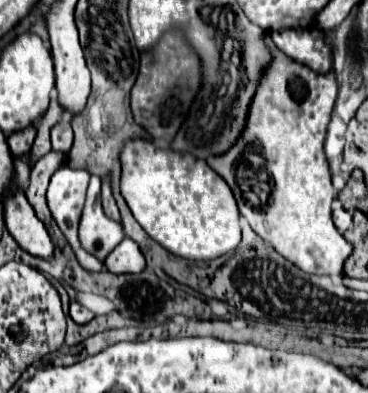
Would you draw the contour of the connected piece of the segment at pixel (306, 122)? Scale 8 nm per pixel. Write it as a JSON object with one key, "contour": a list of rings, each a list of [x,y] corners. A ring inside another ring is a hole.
{"contour":[[[270,33],[264,35],[264,43],[272,55],[272,61],[258,81],[254,101],[248,107],[246,127],[242,139],[234,143],[226,153],[208,157],[208,165],[230,185],[240,213],[246,217],[250,227],[270,243],[280,255],[292,261],[296,267],[316,275],[342,275],[342,265],[352,253],[352,245],[336,231],[332,223],[330,203],[336,191],[330,181],[330,169],[324,155],[324,139],[330,123],[330,113],[336,101],[338,83],[336,75],[320,75],[310,67],[298,67],[294,59],[284,55],[272,41]]]}

